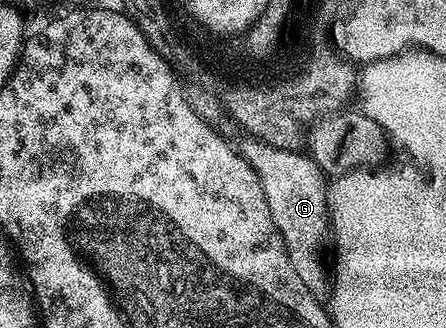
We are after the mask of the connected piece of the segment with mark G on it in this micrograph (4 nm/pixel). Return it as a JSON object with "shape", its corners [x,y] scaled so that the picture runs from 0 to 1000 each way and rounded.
{"shape":[[[558,418],[549,439],[538,439],[536,457],[552,491],[572,515],[581,540],[581,564],[590,564],[590,601],[599,601],[599,637],[608,637],[608,662],[635,723],[635,747],[643,759],[646,790],[655,814],[670,835],[670,851],[691,881],[693,899],[715,921],[735,921],[744,899],[744,841],[733,820],[733,765],[729,738],[742,729],[742,671],[738,665],[738,570],[733,537],[720,509],[702,488],[700,473],[673,457],[610,451],[608,442],[585,436],[583,427]]]}

